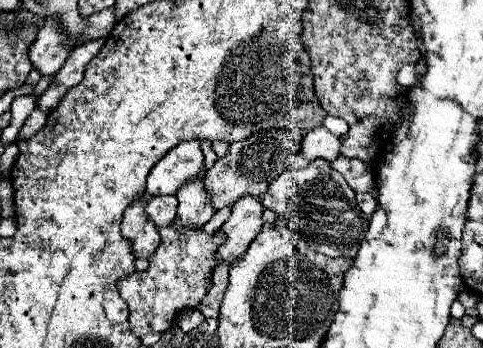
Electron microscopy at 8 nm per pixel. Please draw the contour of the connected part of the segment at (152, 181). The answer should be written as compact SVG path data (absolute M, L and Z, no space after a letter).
M187 141L175 145L147 175L147 195L175 195L191 177L203 171L203 153L199 143Z

